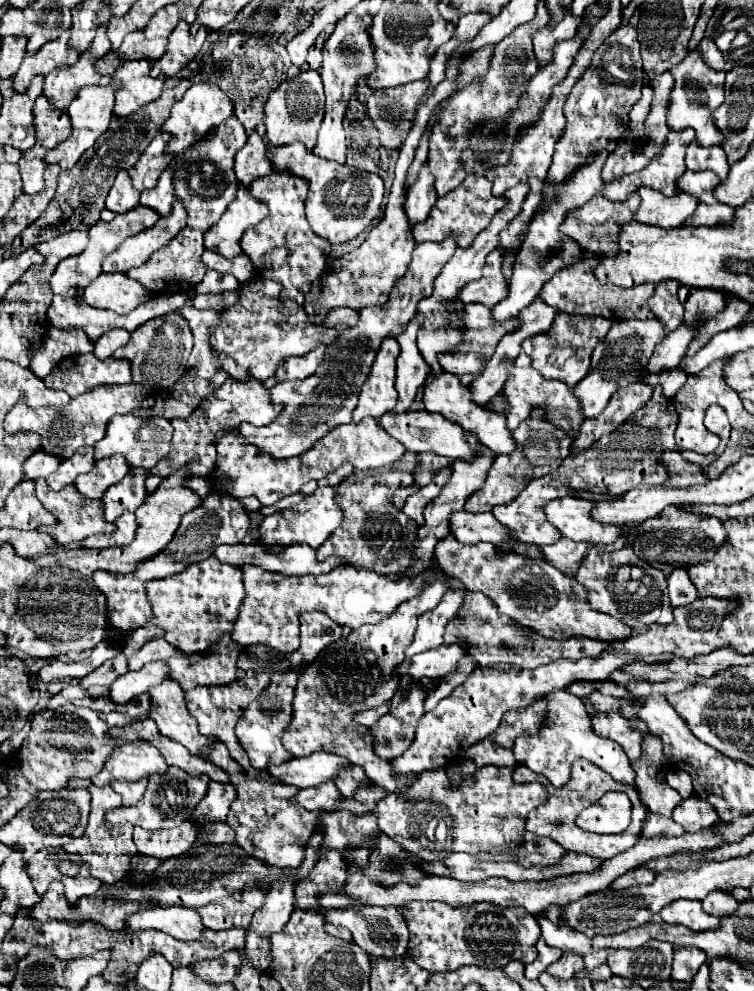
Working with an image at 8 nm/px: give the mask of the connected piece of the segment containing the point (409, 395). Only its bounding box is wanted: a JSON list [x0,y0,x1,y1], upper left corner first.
[389,315,429,415]

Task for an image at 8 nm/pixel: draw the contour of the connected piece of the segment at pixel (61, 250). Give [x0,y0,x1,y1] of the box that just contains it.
[49,229,87,259]

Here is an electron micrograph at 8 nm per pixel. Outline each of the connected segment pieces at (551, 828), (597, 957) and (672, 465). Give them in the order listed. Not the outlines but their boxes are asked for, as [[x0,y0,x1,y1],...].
[[527,759,647,859],[583,949,609,969],[661,451,707,487]]

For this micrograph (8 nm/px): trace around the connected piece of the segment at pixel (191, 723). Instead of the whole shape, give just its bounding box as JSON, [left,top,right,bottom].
[149,677,217,761]

